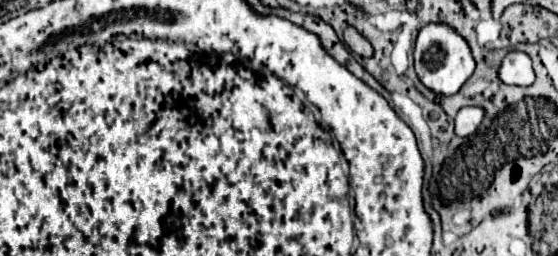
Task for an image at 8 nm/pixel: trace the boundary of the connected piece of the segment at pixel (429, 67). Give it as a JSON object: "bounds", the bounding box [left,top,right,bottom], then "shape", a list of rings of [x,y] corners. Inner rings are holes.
{"bounds":[414,23,474,95],"shape":[[[428,23],[418,31],[416,47],[414,47],[414,67],[420,77],[420,81],[440,95],[454,95],[460,91],[460,87],[470,79],[474,73],[474,57],[470,51],[470,45],[458,31],[454,31],[446,23]]]}

